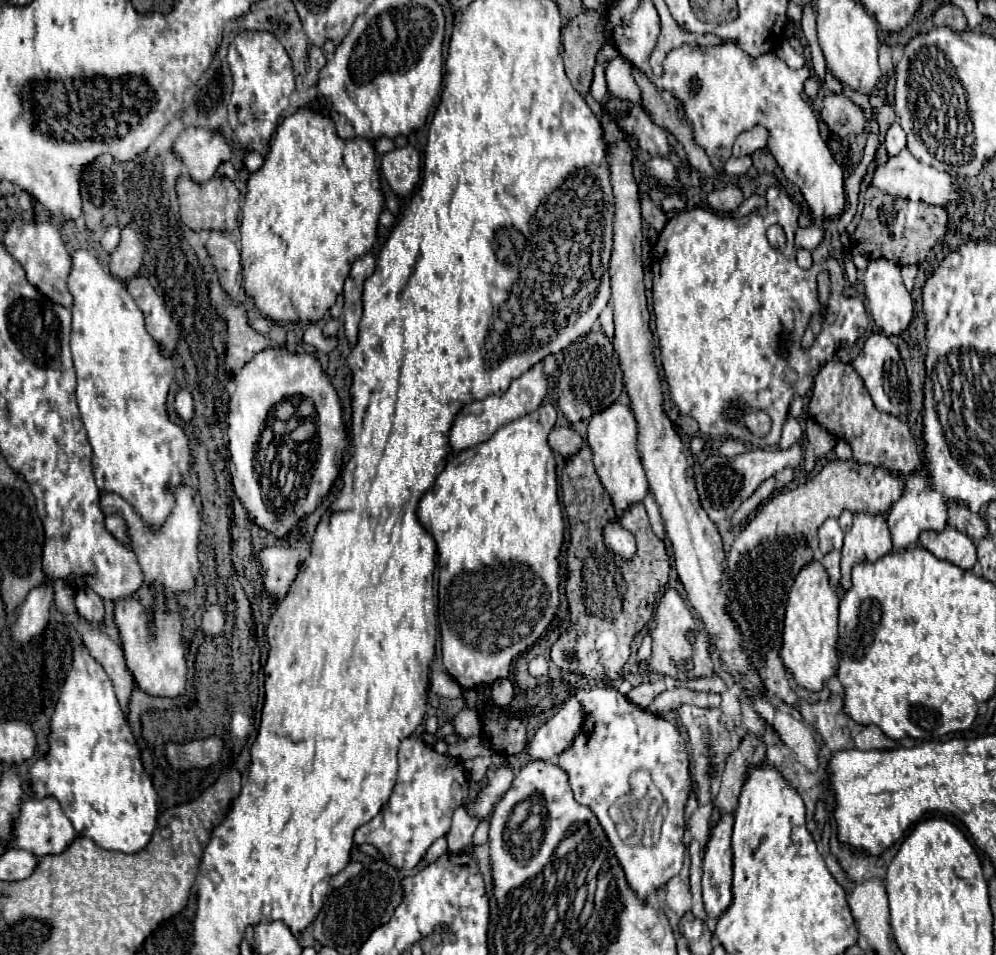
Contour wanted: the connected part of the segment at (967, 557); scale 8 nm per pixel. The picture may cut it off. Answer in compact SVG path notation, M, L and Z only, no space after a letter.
M947 526L941 532L925 530L919 536L919 546L927 548L939 560L947 560L963 570L971 570L977 562L977 552L975 552L973 540L967 534L963 534L951 526Z

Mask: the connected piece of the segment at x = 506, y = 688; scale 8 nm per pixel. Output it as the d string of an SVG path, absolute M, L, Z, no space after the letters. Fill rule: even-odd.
M497 680L493 684L493 698L513 698L515 688L511 680Z

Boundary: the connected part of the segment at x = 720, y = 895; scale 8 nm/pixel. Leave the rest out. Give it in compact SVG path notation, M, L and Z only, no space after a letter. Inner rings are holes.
M723 814L713 828L703 856L703 902L709 918L719 918L731 906L731 828L733 814Z

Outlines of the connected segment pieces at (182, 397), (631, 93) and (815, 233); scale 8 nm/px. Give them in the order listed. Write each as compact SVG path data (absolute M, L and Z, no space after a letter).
M181 390L175 398L175 410L177 414L181 416L183 422L189 422L193 418L193 412L195 412L195 406L193 406L193 396L189 390Z
M611 60L607 66L607 88L613 96L629 100L635 106L641 106L641 92L633 80L631 64L627 60Z
M819 226L797 228L797 232L795 232L795 244L797 244L797 248L813 250L813 248L817 248L823 242L823 238L825 238L825 234L823 234L823 228L819 228Z

